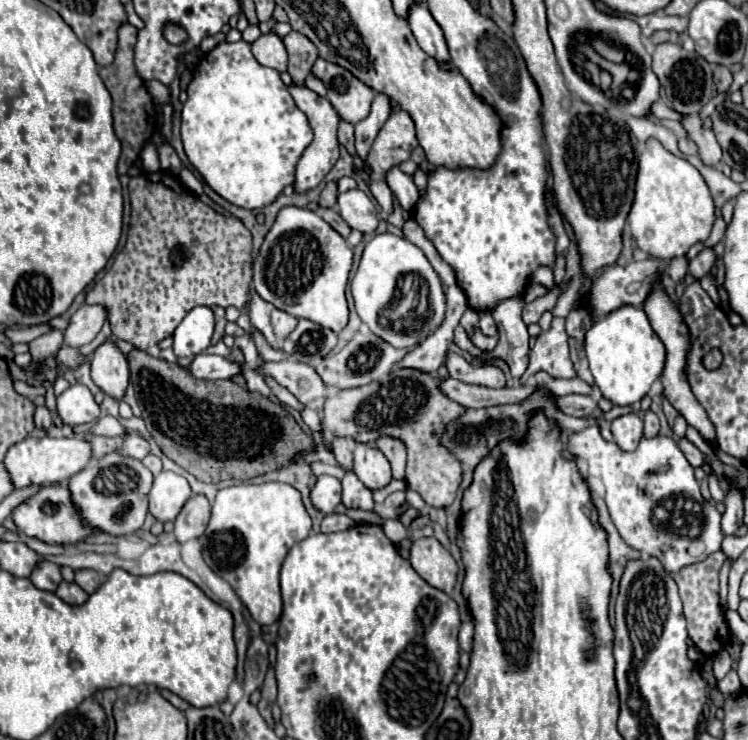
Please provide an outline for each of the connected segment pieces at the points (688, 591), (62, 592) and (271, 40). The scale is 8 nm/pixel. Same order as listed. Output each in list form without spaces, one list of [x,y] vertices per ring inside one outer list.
[[[716,552],[716,554],[710,554],[704,562],[682,568],[674,576],[674,582],[678,584],[678,590],[680,590],[680,598],[684,602],[688,636],[704,654],[720,652],[728,644],[728,638],[730,638],[728,624],[720,610],[720,596],[718,596],[718,570],[722,568],[724,560],[726,560],[726,556],[722,552]]]
[[[62,582],[62,584],[58,586],[58,590],[56,590],[56,596],[58,596],[60,600],[72,604],[72,606],[82,606],[82,604],[88,600],[88,594],[86,594],[80,586],[76,586],[74,582],[72,582],[72,584],[70,584],[70,582]]]
[[[274,32],[262,34],[262,36],[252,44],[252,52],[254,52],[256,60],[258,60],[262,66],[274,68],[274,70],[278,70],[278,72],[286,70],[288,54],[286,54],[286,50],[284,50],[282,36],[278,36],[278,34],[274,34]]]

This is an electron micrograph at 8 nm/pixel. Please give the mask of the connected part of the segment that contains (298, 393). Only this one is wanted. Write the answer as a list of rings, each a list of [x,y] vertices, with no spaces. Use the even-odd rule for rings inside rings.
[[[292,360],[264,362],[258,372],[272,376],[278,384],[288,388],[302,404],[310,404],[310,408],[316,410],[320,420],[322,419],[322,406],[328,394],[328,386],[324,386],[324,380],[320,378],[320,374],[316,374],[312,366]]]

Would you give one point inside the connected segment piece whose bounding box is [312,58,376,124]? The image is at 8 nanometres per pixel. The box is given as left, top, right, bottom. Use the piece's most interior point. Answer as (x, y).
(351, 98)

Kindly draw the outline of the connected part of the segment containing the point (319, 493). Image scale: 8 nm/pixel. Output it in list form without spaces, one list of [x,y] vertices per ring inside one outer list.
[[[320,476],[310,496],[316,510],[324,514],[332,514],[334,508],[342,502],[342,484],[332,476]]]

